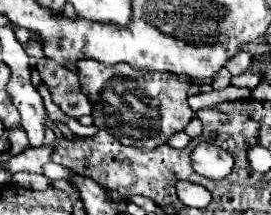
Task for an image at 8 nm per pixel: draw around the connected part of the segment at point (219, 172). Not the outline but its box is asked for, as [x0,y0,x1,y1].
[192,142,234,180]

